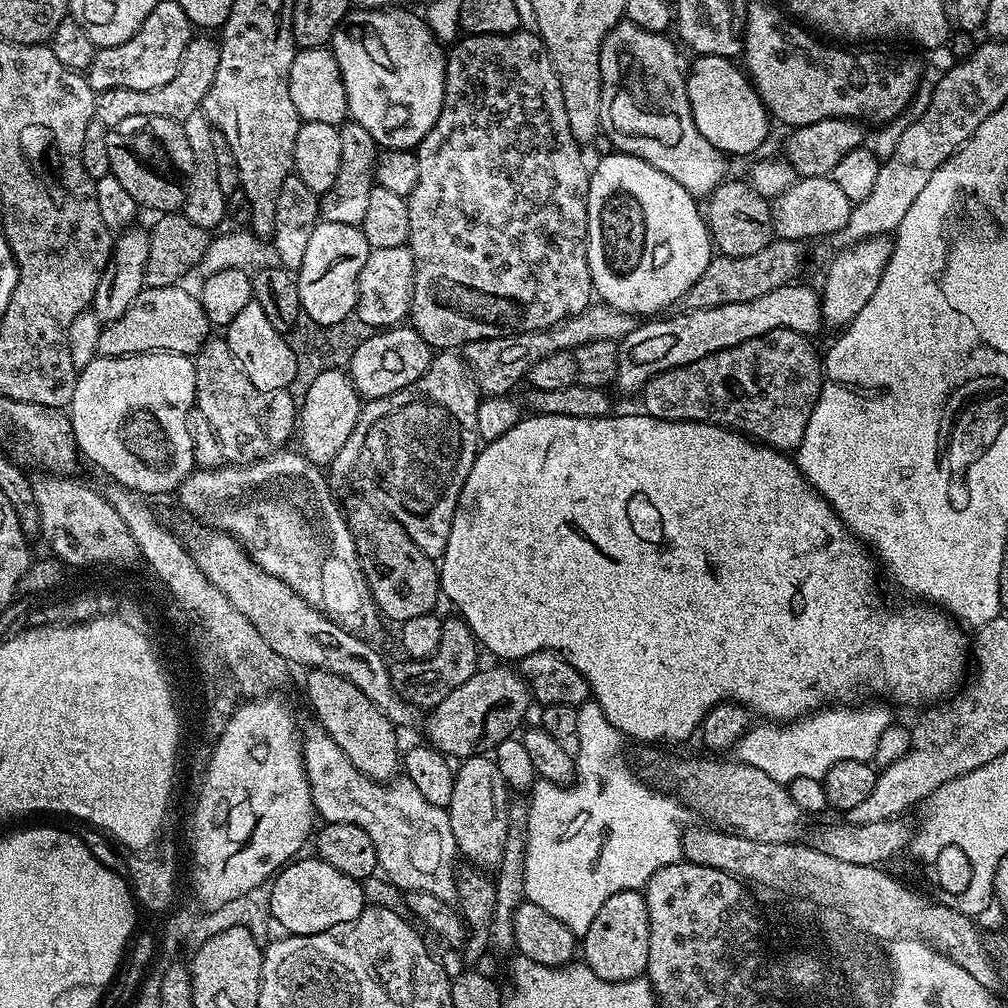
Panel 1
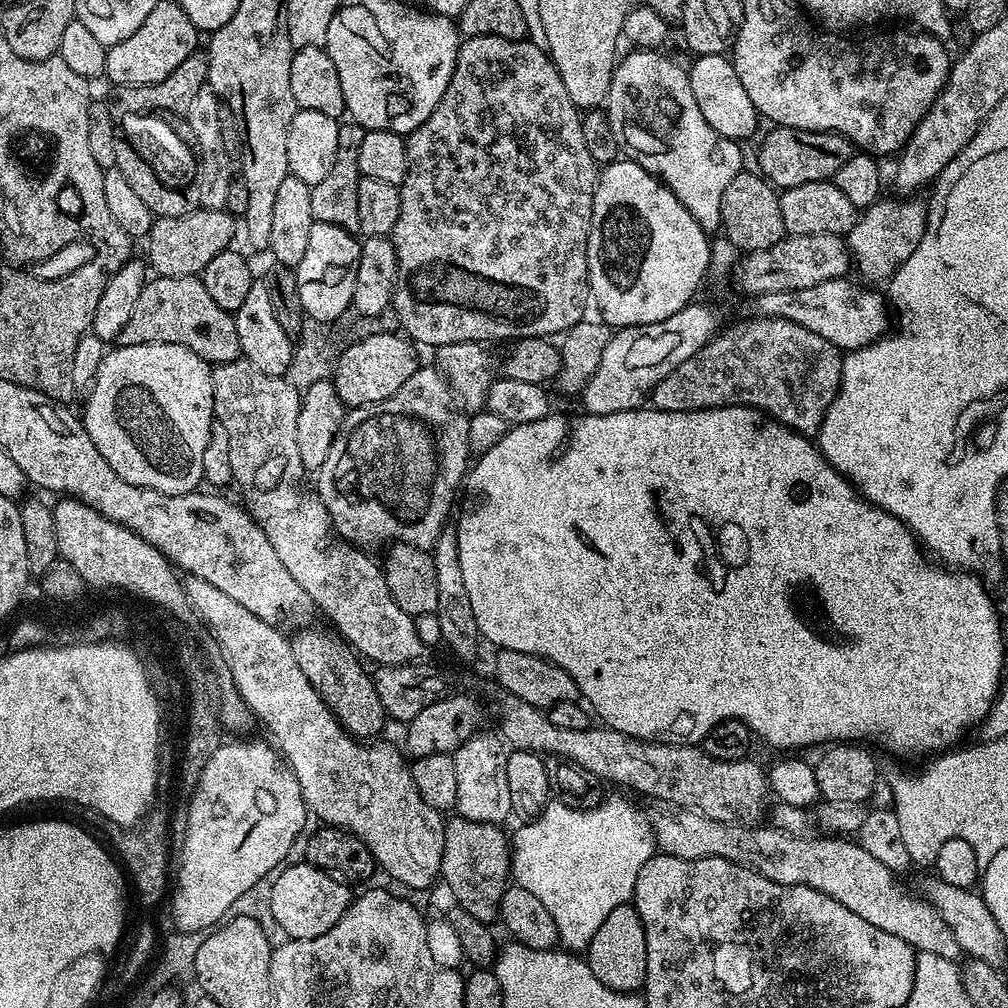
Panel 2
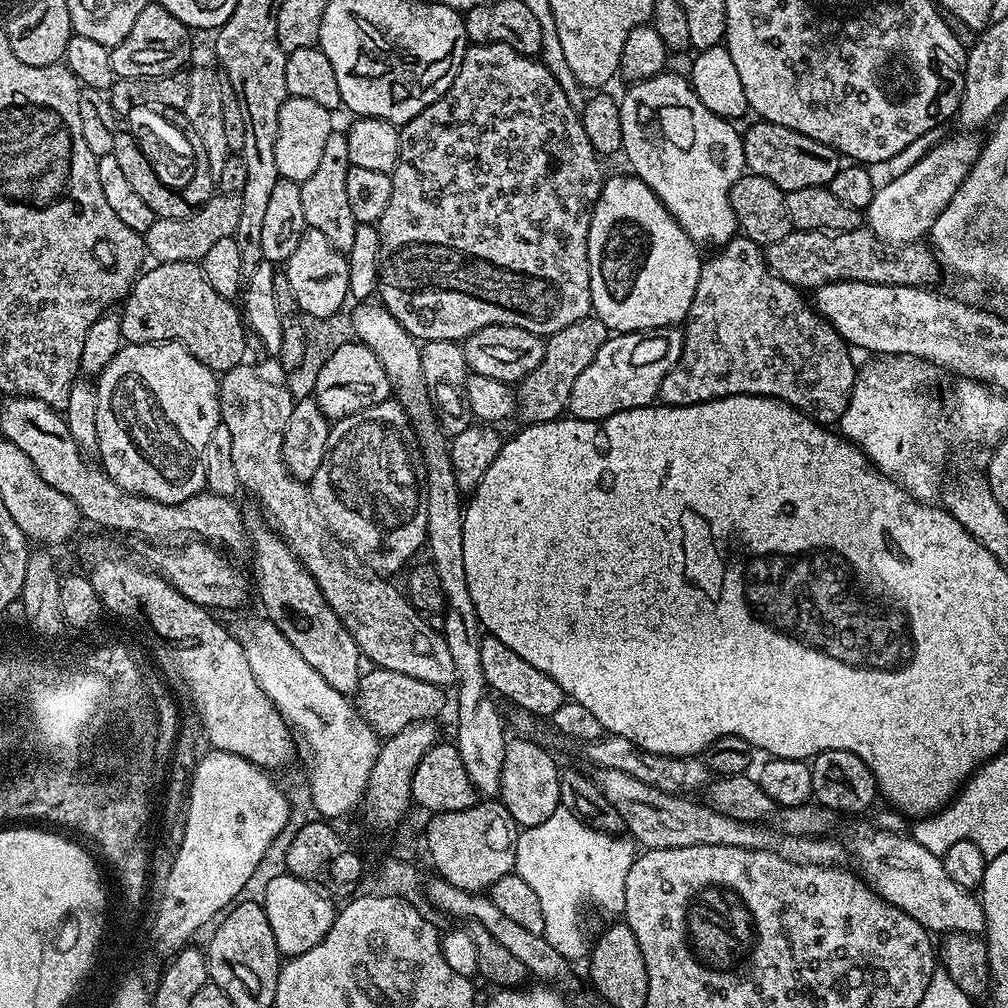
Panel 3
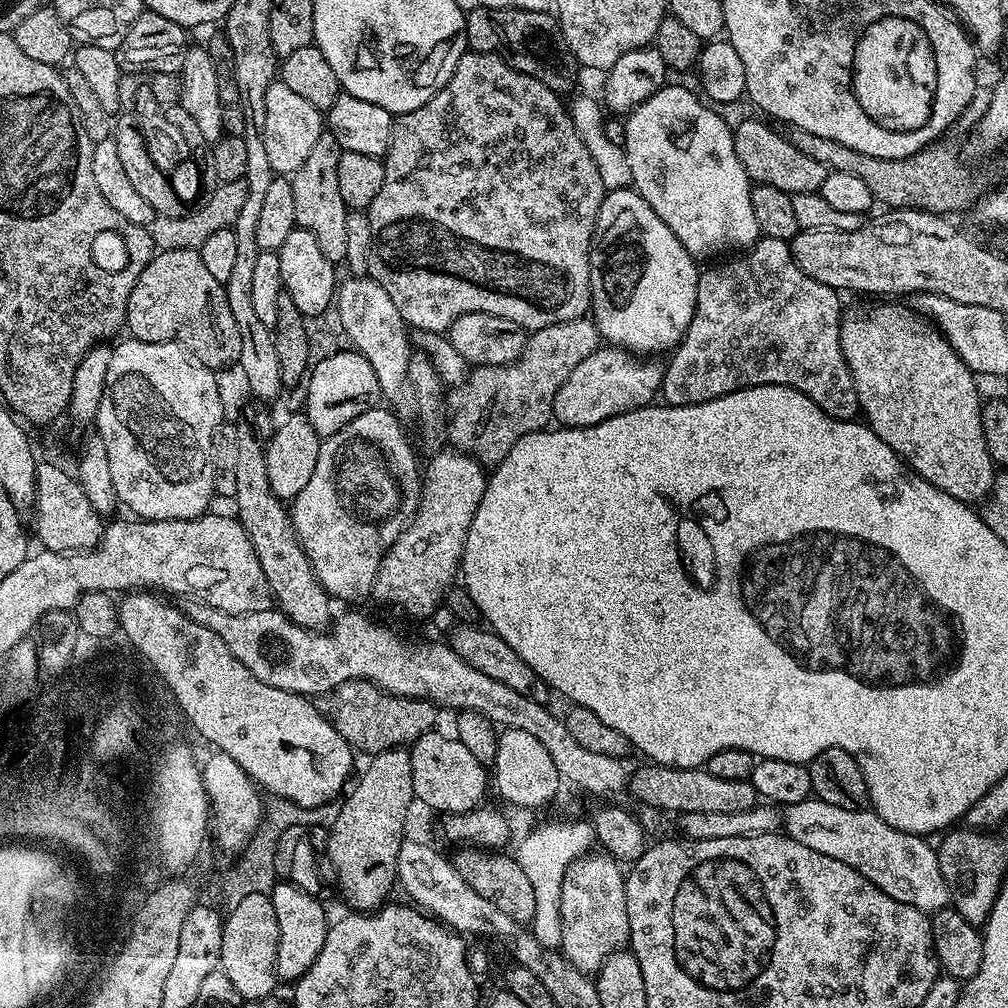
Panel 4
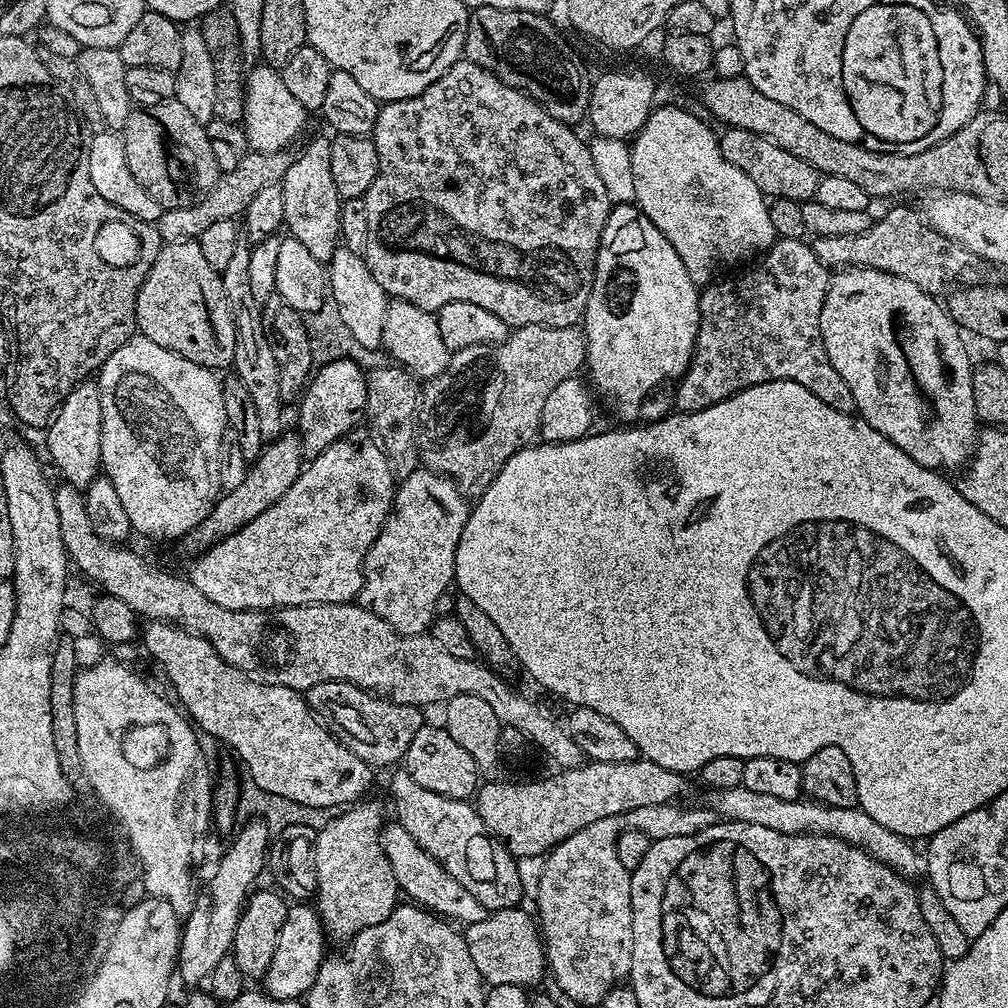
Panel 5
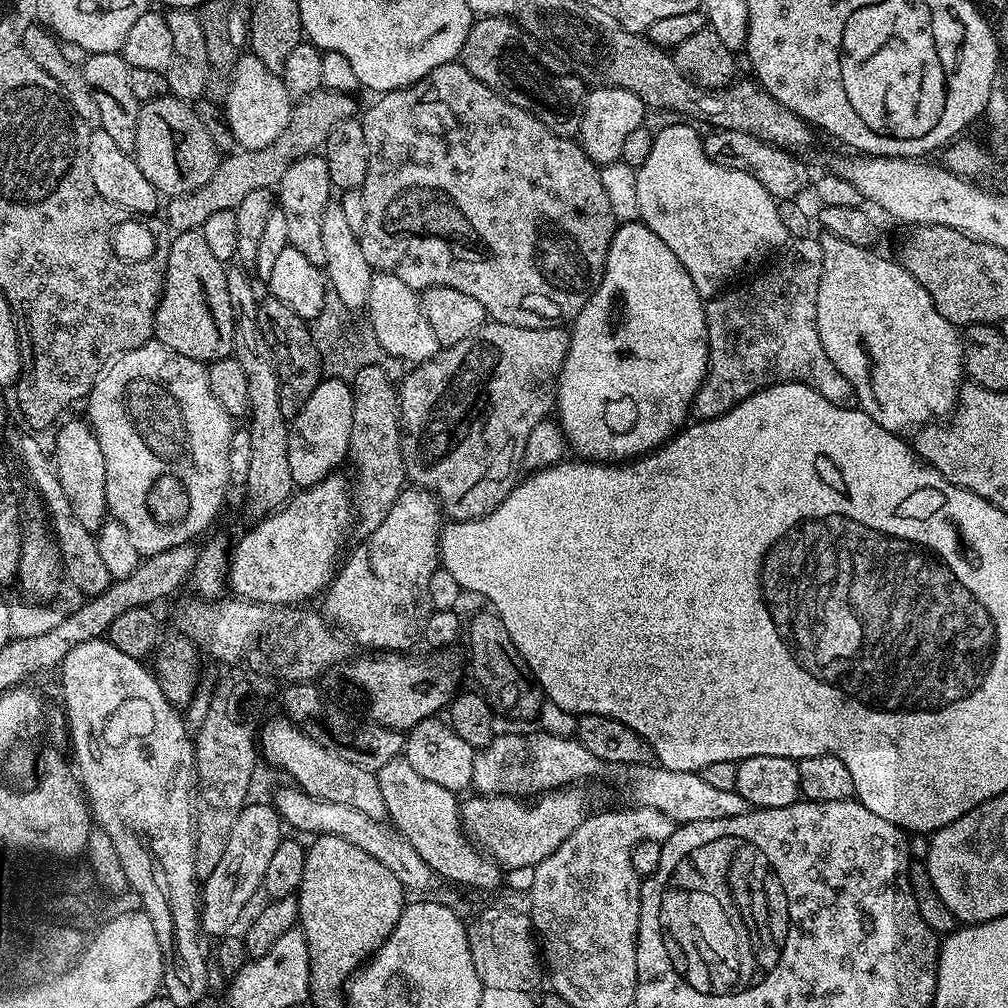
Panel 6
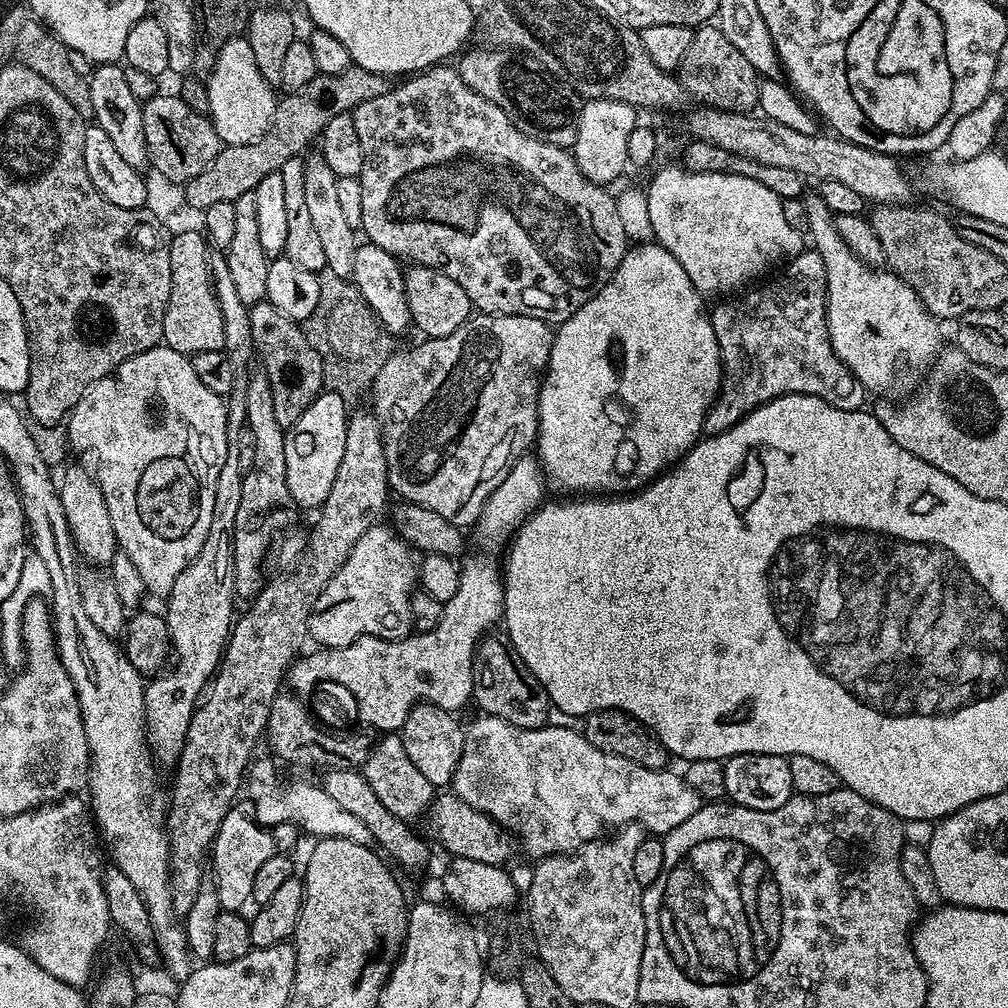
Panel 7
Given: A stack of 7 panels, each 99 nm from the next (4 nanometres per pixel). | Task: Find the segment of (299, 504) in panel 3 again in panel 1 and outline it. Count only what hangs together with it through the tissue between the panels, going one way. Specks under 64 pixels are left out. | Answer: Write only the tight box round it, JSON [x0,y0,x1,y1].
[194,338,298,464]

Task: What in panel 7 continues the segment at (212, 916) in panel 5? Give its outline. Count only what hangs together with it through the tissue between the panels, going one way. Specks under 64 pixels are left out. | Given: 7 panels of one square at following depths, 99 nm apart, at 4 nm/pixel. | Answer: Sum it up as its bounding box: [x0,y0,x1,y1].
[210,806,294,909]

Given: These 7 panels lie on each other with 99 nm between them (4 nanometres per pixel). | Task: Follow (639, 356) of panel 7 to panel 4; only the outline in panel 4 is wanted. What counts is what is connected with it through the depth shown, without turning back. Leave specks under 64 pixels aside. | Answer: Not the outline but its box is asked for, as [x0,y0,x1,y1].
[591,188,700,354]

